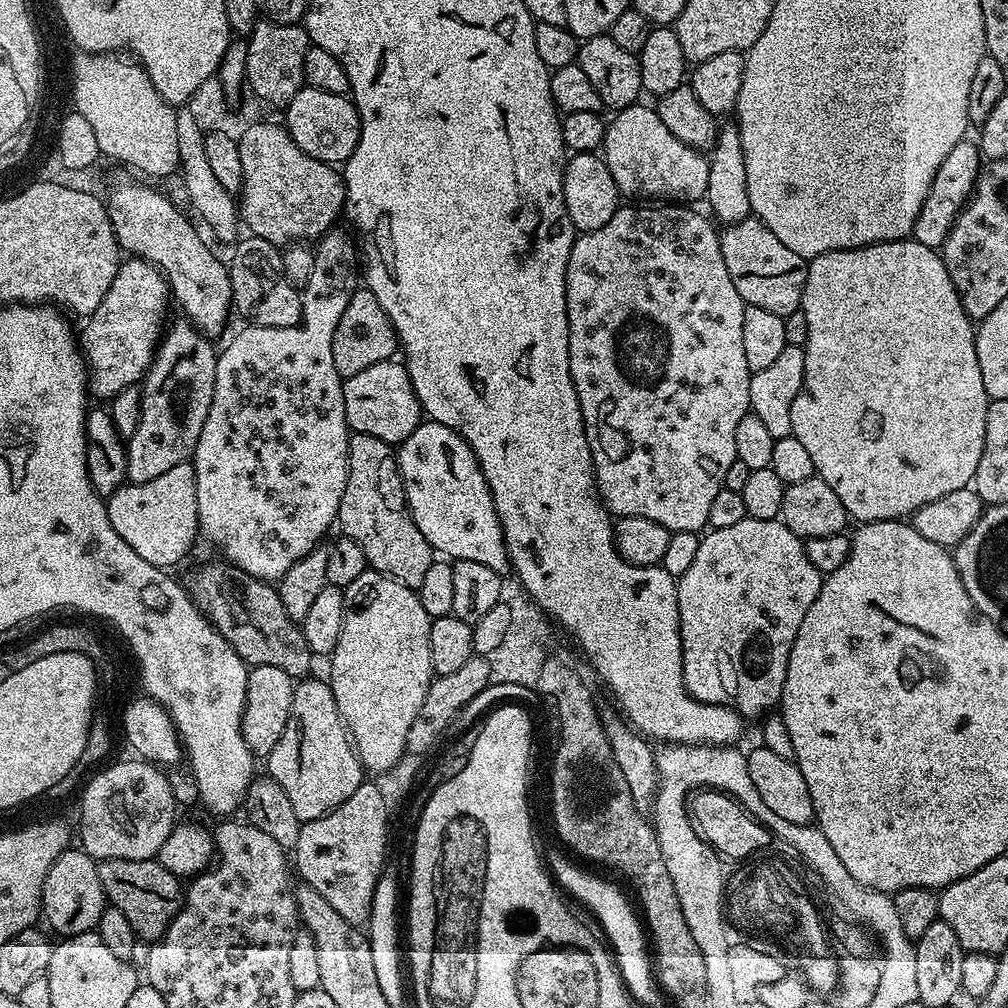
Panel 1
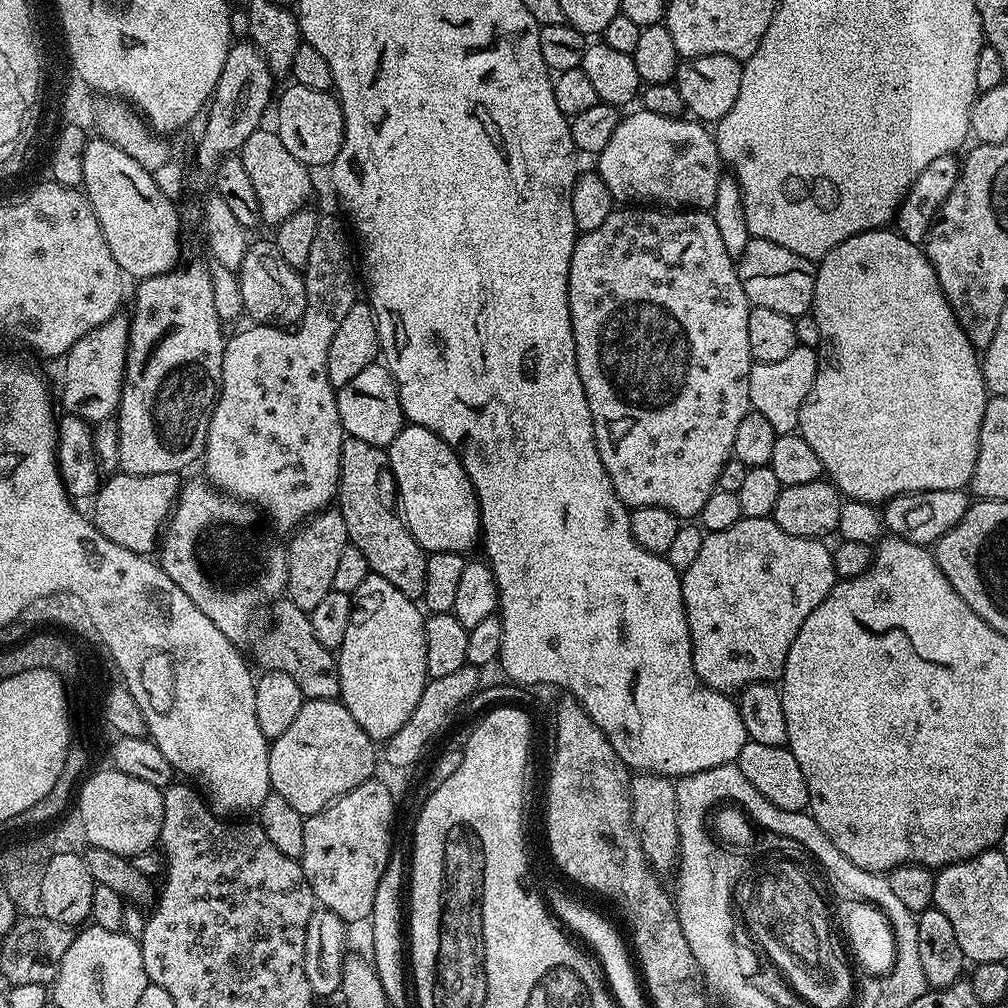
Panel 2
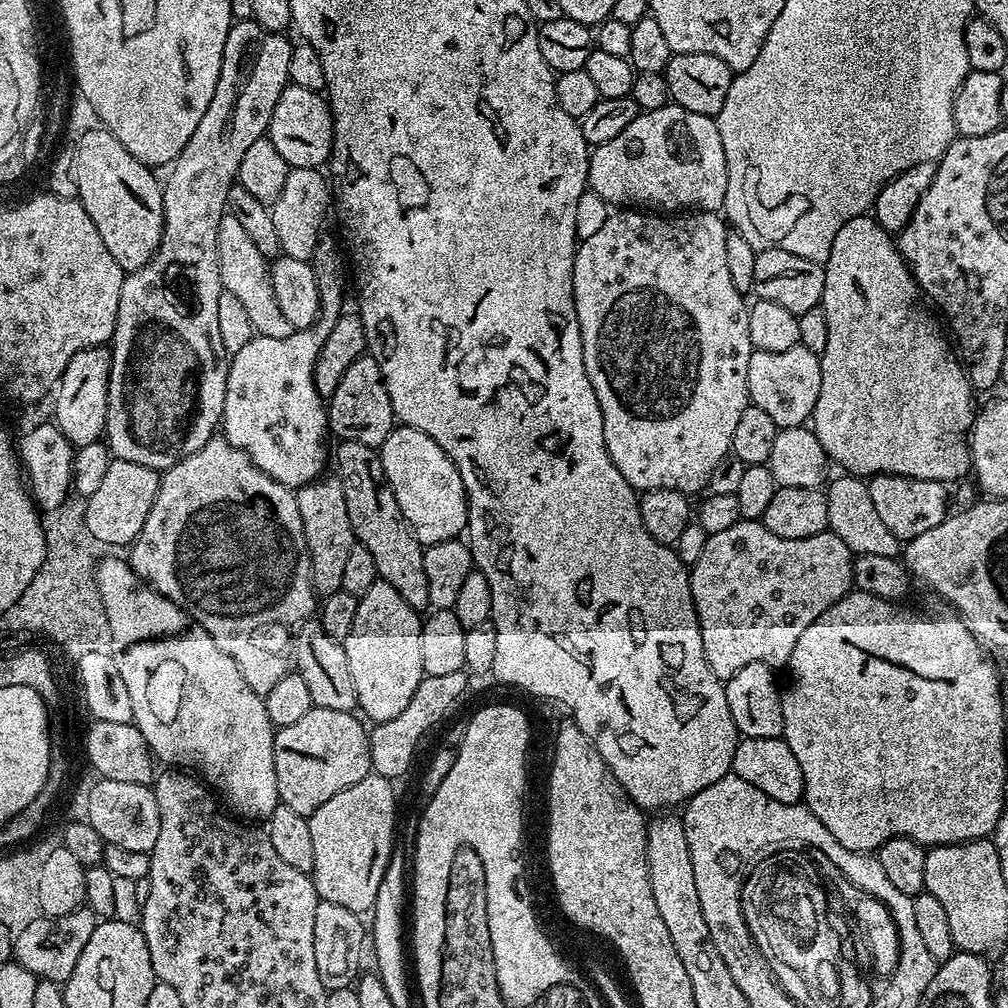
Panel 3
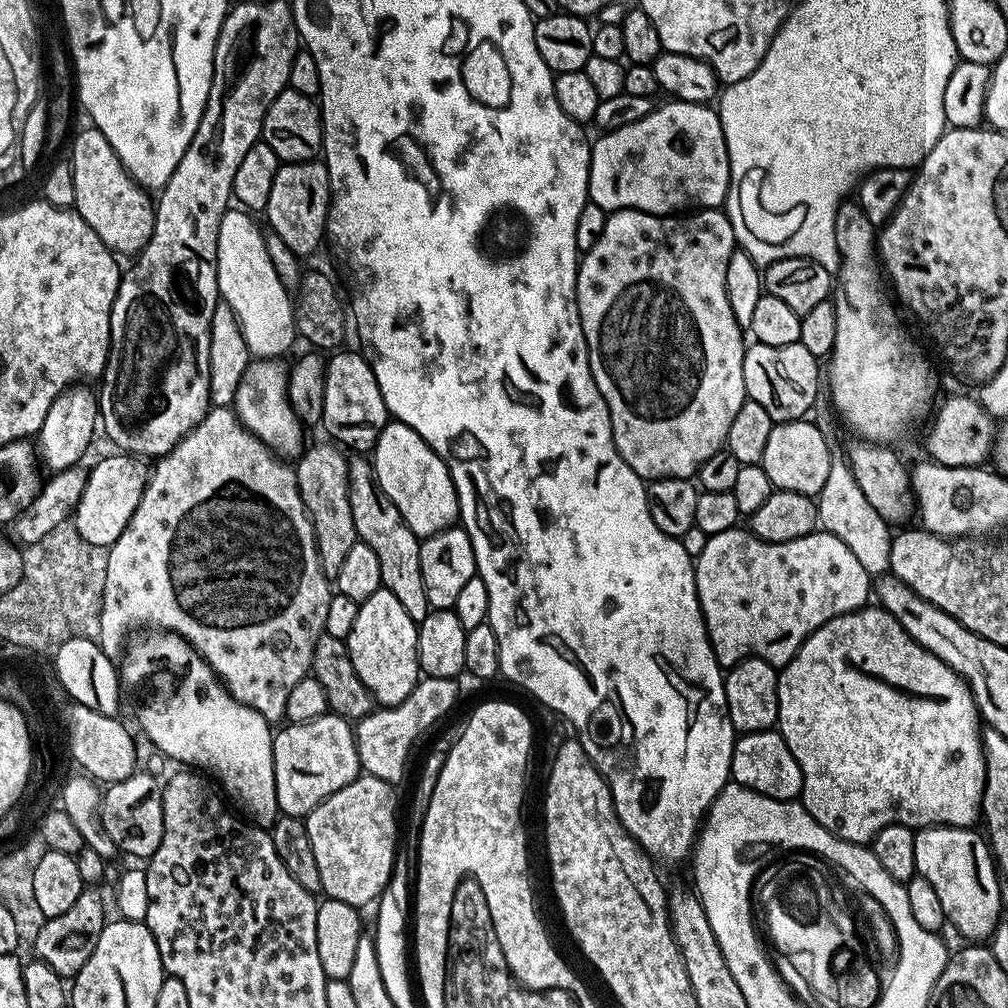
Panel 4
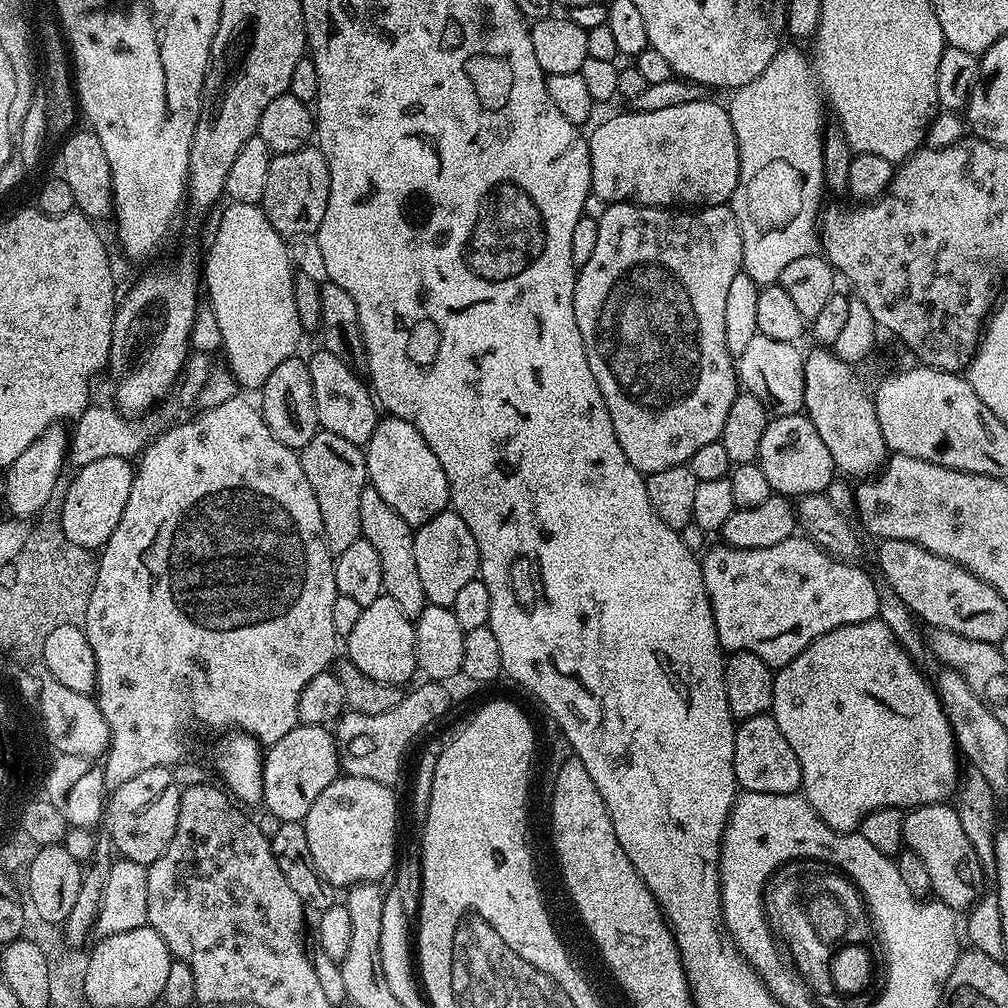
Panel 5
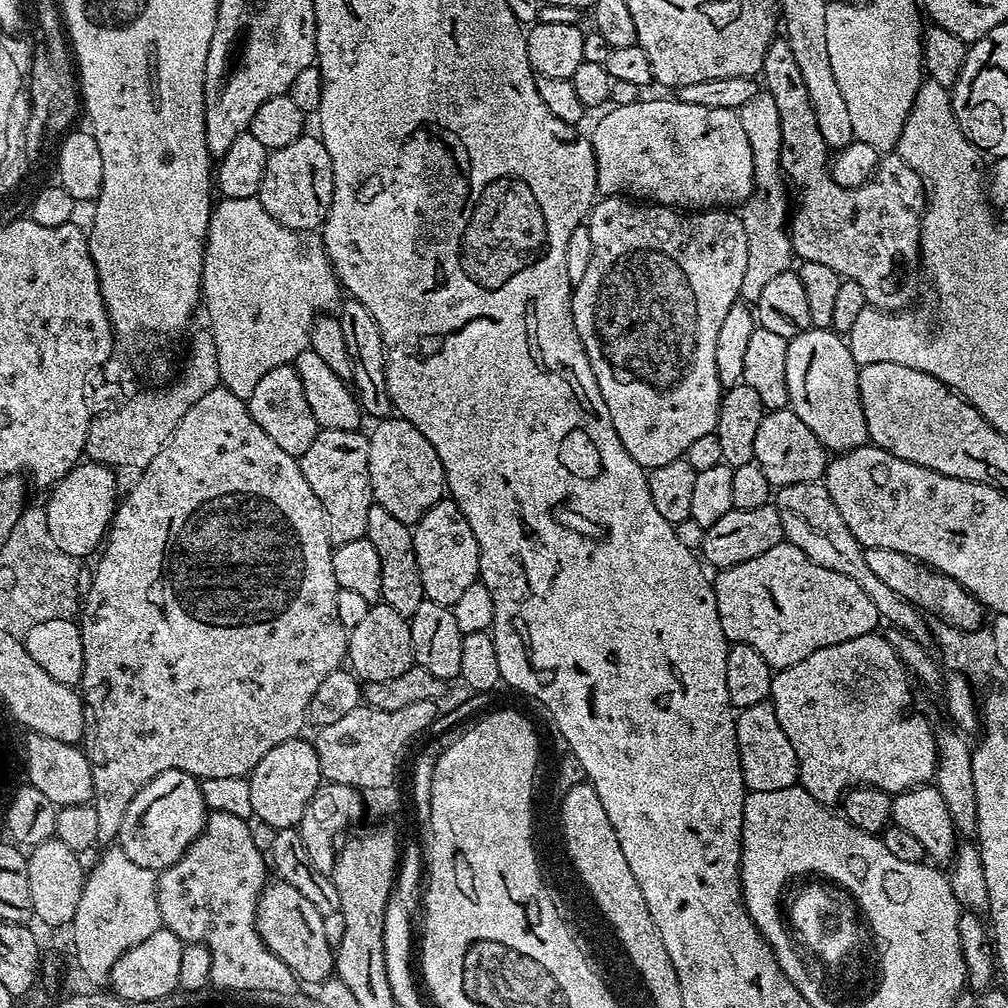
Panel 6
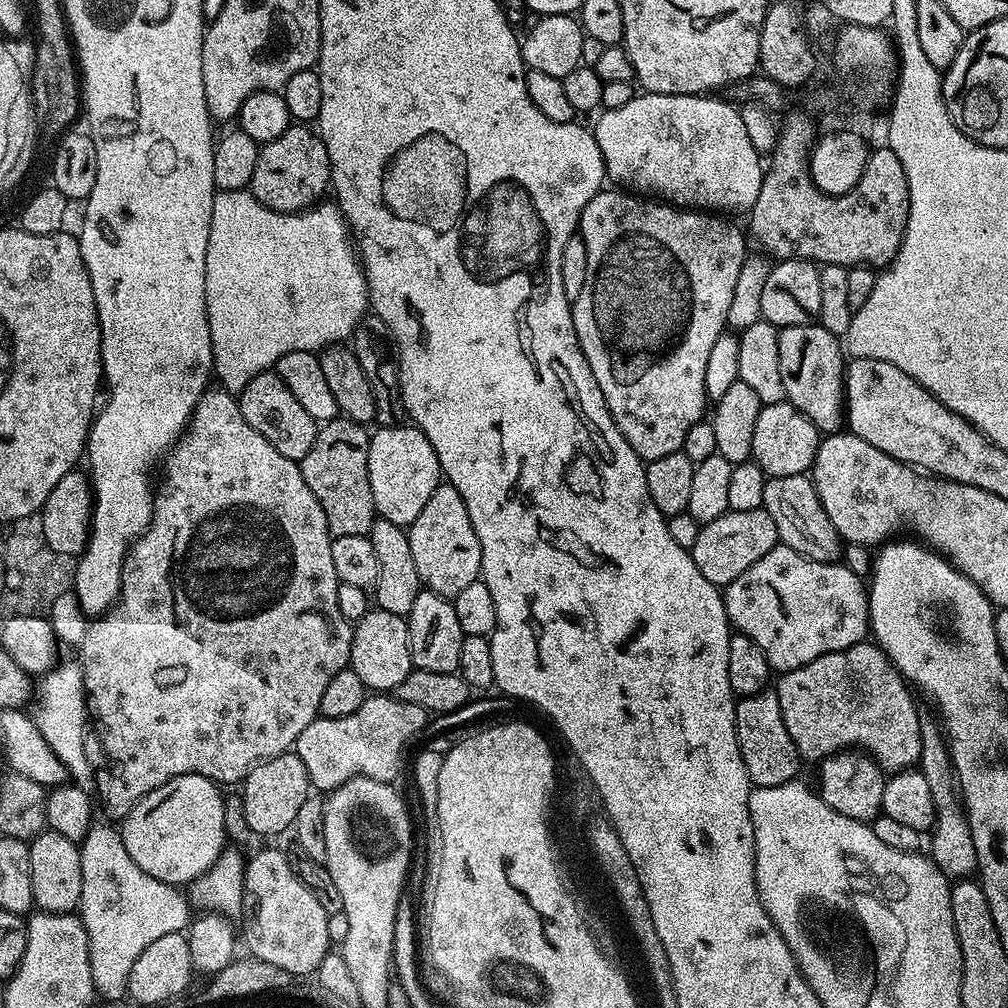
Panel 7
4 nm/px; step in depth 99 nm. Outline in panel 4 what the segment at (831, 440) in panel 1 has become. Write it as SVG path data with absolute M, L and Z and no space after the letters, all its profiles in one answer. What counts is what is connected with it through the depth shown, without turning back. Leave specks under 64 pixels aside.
M845 199L838 206L834 238L840 251L840 266L834 276L838 327L832 354L826 360L826 392L832 395L841 422L849 424L859 439L892 446L915 420L933 411L936 376L904 329L901 313L882 283L876 250L878 232L855 199Z

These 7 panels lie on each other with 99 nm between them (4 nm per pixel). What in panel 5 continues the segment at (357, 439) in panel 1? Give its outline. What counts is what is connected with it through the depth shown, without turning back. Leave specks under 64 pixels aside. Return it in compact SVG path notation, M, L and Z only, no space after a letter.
M371 486L362 490L362 502L360 503L358 518L360 519L360 534L363 539L378 550L378 558L382 562L382 582L384 583L383 595L394 598L398 602L398 607L402 609L402 614L413 618L422 614L422 610L429 605L426 598L426 590L422 590L422 581L418 578L418 565L414 558L414 528L407 524L374 490Z

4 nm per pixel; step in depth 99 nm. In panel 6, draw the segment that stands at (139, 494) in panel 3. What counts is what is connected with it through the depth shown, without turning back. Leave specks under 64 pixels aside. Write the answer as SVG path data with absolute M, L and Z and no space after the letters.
M81 462L72 467L47 493L49 496L44 508L50 535L66 554L85 558L103 545L118 503L115 474L111 467L104 464Z

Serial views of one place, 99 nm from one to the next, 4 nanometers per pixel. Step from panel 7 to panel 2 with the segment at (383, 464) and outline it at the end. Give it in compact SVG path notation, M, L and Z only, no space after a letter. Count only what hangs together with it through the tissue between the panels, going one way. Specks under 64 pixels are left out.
M405 423L386 451L396 480L398 508L412 537L428 554L467 553L467 548L481 539L480 507L458 453L438 434L410 423Z

